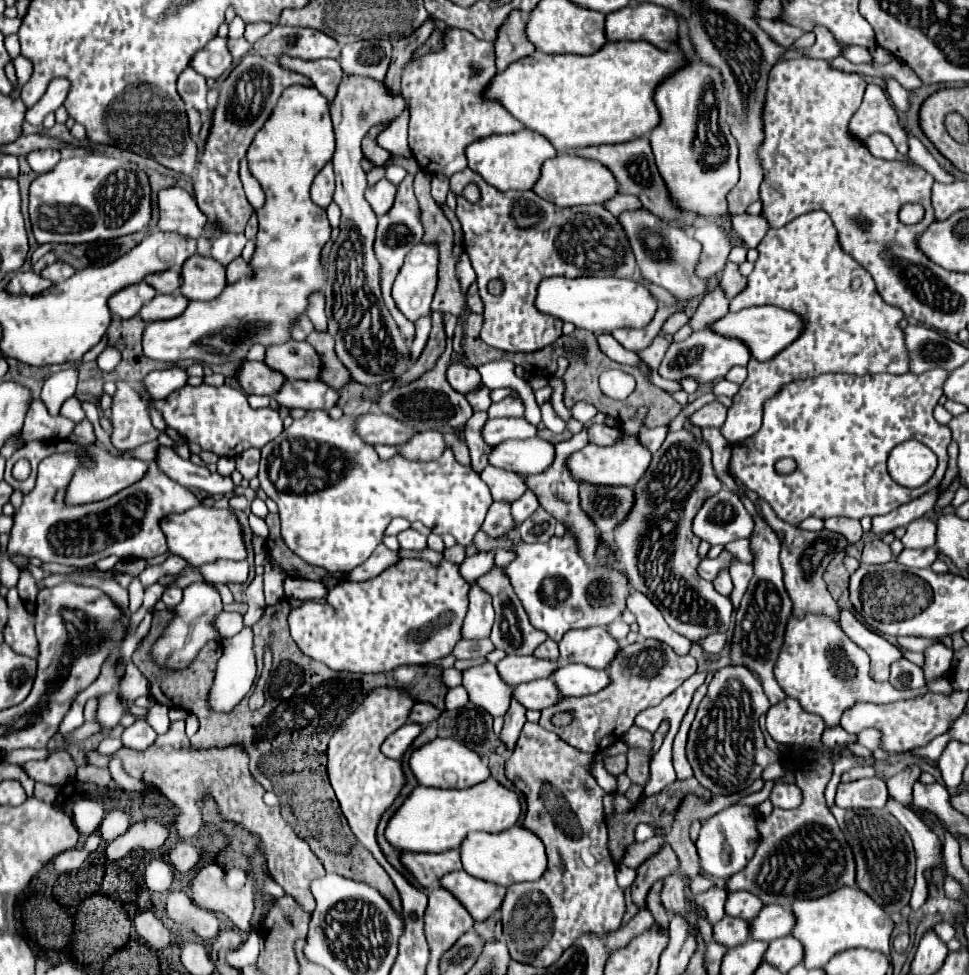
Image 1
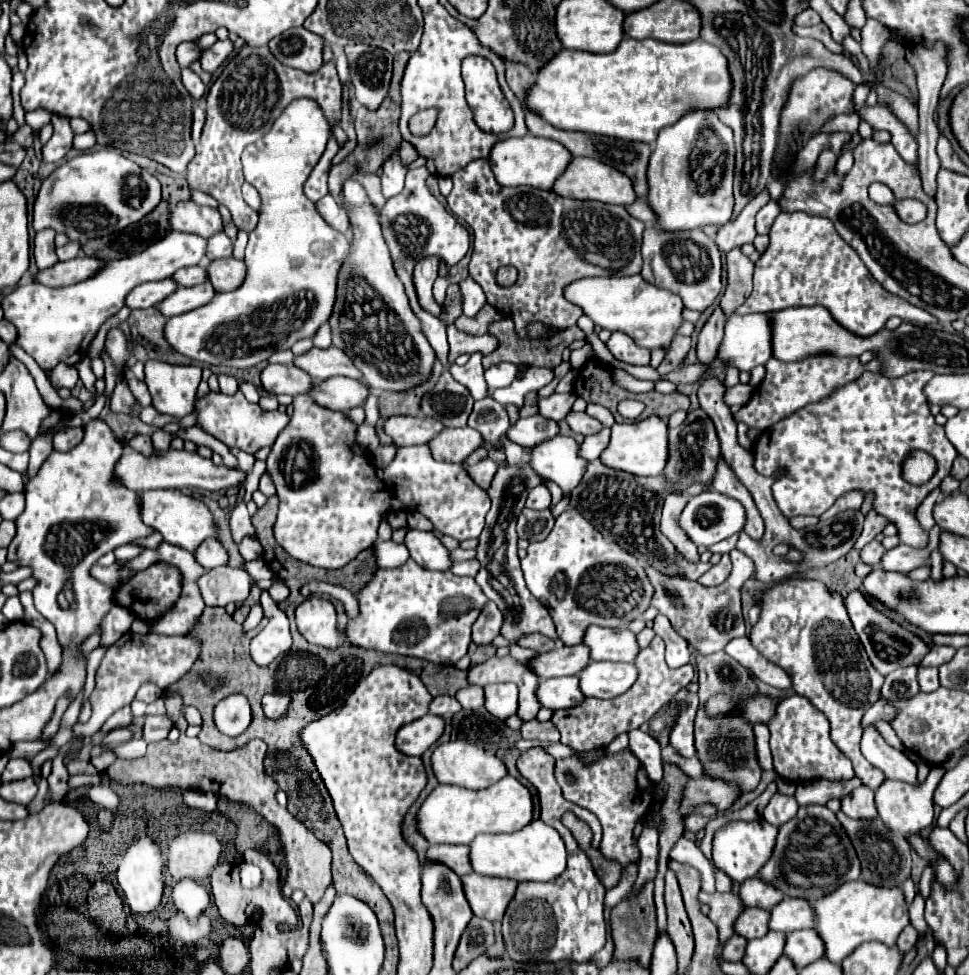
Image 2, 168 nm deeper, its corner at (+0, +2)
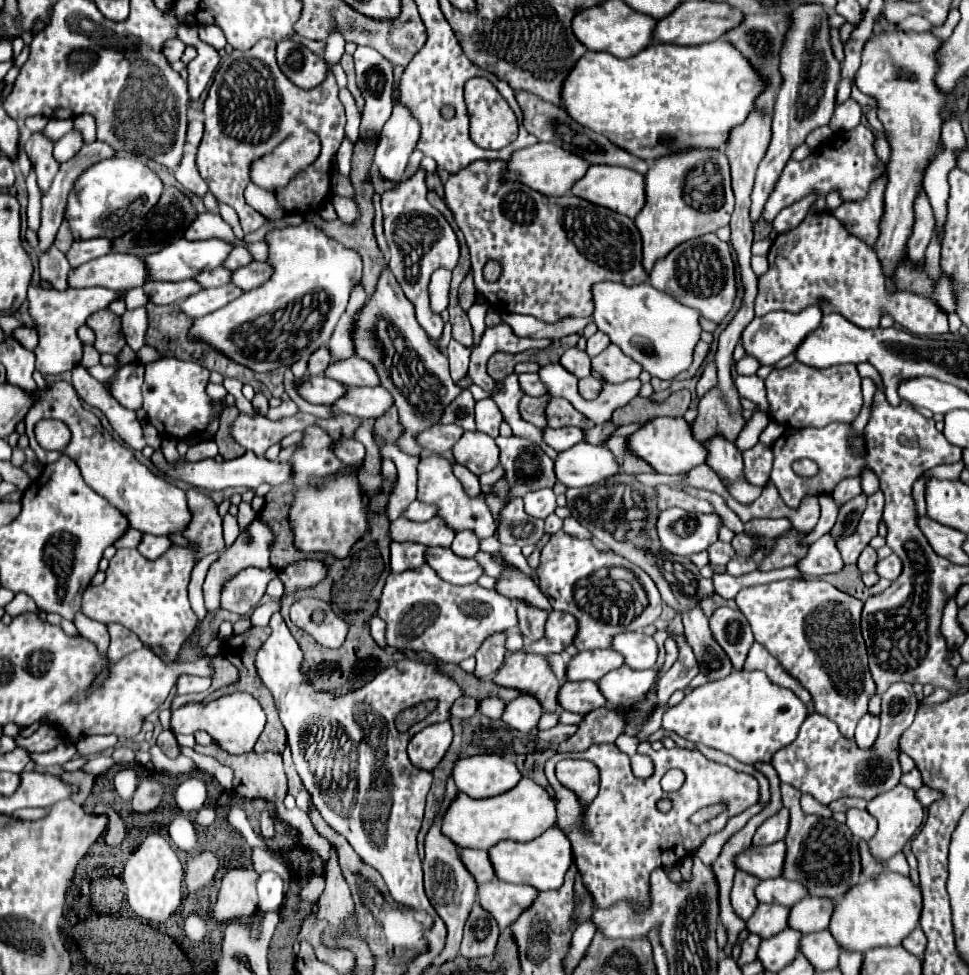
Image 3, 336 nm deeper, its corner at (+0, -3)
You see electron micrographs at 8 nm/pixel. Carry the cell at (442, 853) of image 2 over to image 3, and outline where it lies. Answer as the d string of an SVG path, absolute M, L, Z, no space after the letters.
M462 849L462 861L466 867L470 867L470 873L478 883L488 883L496 879L494 867L490 863L488 851L478 851L478 849Z

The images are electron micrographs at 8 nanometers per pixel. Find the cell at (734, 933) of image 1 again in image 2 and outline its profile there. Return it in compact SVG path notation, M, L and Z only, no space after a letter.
M750 908L744 910L736 922L734 922L734 932L744 936L746 940L752 938L762 938L768 930L766 930L766 922L768 922L768 912L766 910L758 910L758 908Z

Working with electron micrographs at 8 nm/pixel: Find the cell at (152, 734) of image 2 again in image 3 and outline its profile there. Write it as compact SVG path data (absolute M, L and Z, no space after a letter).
M246 693L222 695L220 699L210 703L186 703L184 707L172 711L172 729L176 733L194 735L196 731L206 731L224 751L232 755L250 753L264 729L264 723L266 723L266 715L260 703Z

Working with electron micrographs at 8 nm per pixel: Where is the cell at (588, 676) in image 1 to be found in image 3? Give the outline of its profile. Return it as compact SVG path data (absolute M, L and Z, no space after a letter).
M620 667L618 671L610 671L610 675L602 677L598 685L608 699L608 705L614 707L614 705L644 697L654 687L656 679L658 679L656 669L636 671L630 667Z

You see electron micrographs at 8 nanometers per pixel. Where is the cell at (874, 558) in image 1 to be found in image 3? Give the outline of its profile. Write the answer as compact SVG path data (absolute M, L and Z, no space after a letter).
M866 547L862 553L860 553L860 557L858 557L858 569L862 571L862 573L866 573L866 571L872 571L874 567L876 567L876 563L878 563L878 557L876 557L876 551L872 549L872 547Z

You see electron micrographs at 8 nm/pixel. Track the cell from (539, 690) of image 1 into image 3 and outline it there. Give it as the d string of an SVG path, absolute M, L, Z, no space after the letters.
M568 681L558 691L558 703L566 711L586 715L594 709L604 707L608 701L602 695L598 683L594 683L594 681L578 681L578 683Z

